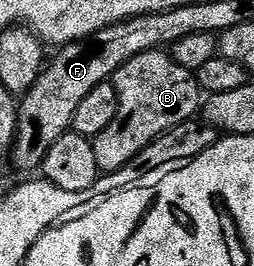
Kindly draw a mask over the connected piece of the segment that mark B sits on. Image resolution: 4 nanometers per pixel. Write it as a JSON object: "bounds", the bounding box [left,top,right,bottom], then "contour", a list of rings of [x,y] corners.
{"bounds":[92,50,199,171],"contour":[[[165,50],[143,52],[127,60],[127,64],[123,64],[123,68],[113,74],[111,81],[117,90],[115,120],[111,120],[111,124],[98,138],[92,139],[98,171],[123,168],[123,164],[143,152],[147,144],[171,128],[190,121],[196,115],[193,114],[196,110],[198,113],[199,87],[194,71],[180,66],[172,53]]]}

